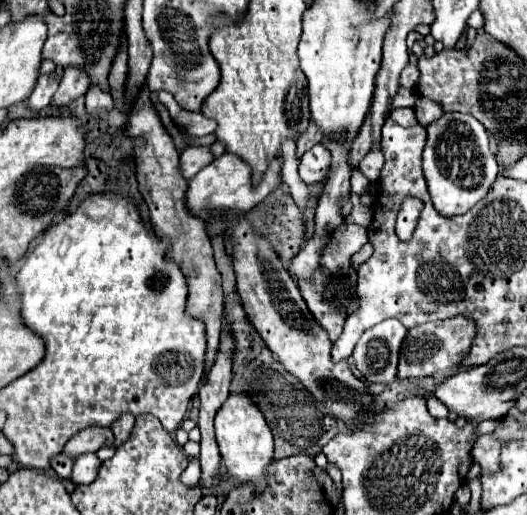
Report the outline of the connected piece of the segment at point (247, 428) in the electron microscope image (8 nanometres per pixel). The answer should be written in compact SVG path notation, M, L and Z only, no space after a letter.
M229 393L225 405L217 411L215 435L229 481L237 481L237 485L253 483L255 489L265 489L265 469L273 459L273 435L257 403L253 403L245 393Z

